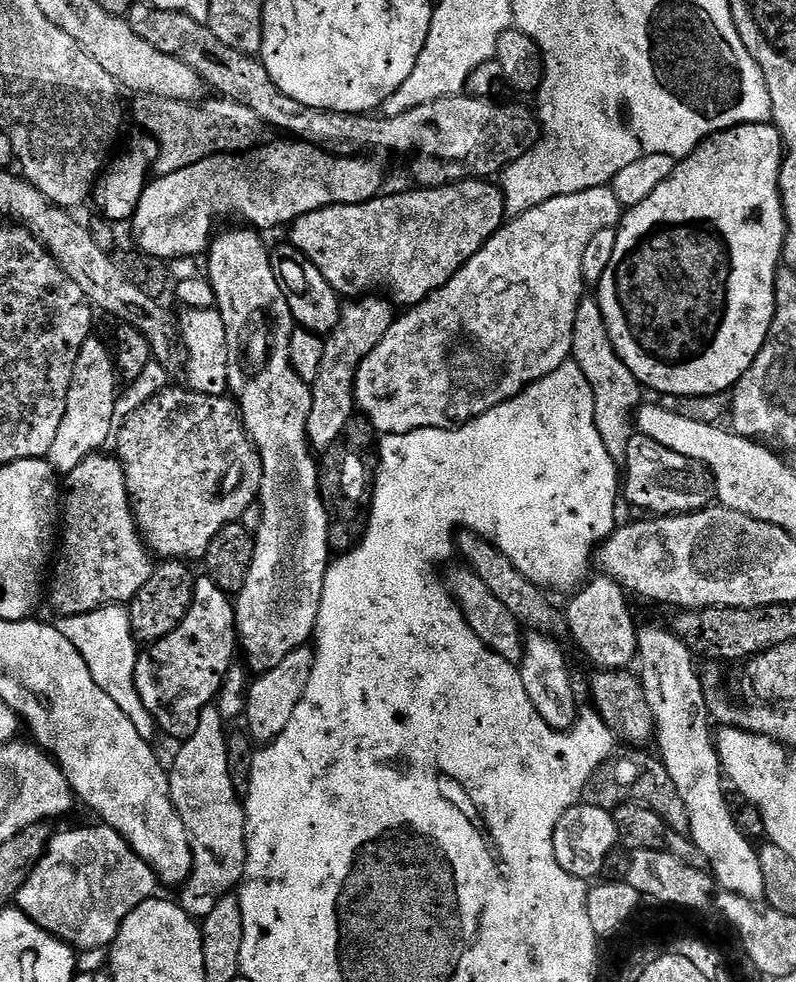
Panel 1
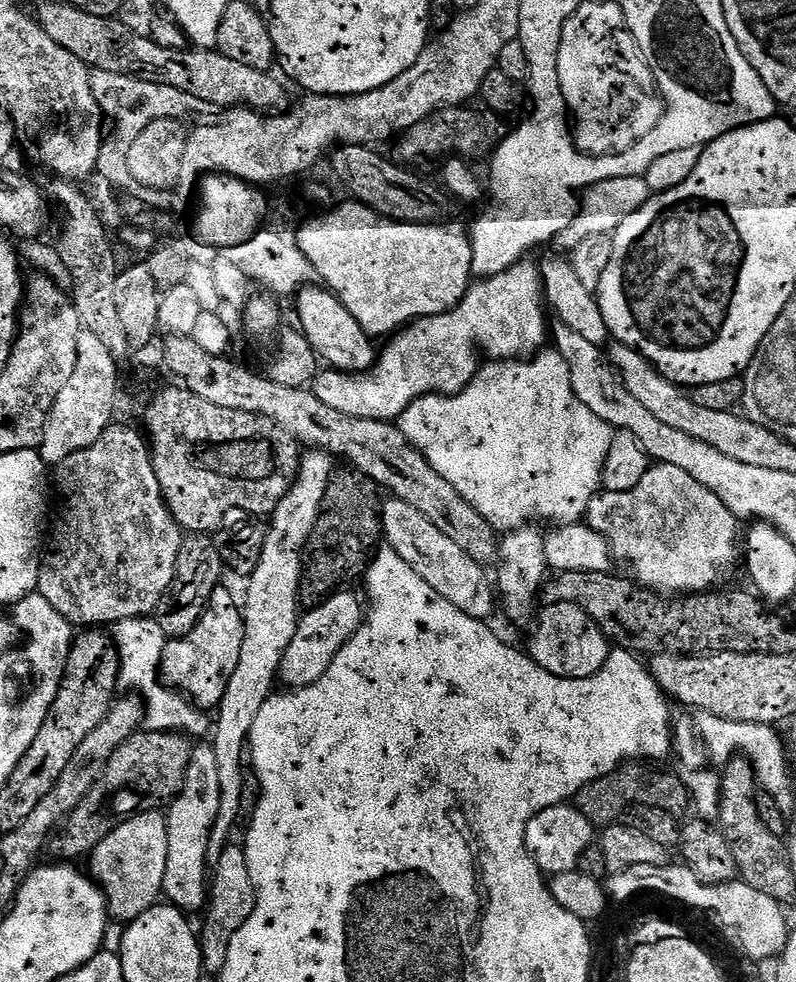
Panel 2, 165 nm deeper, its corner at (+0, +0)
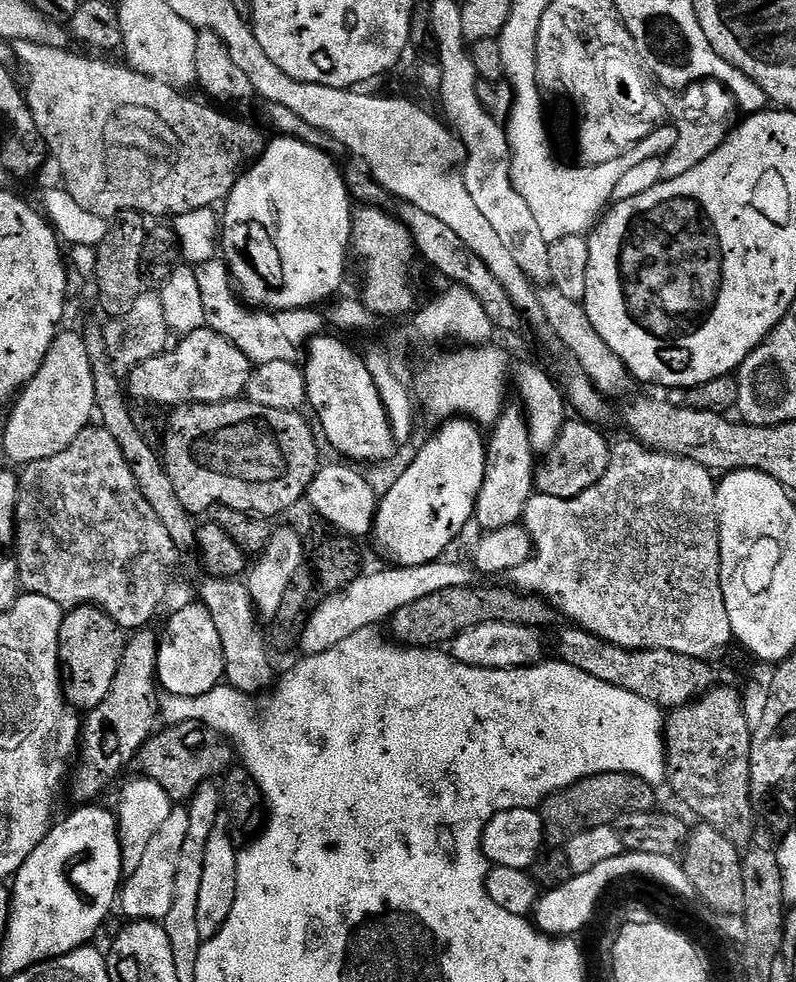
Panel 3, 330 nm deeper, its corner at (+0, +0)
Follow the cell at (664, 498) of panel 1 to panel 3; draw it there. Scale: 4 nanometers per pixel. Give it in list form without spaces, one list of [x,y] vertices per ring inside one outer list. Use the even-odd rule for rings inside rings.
[[[572,418],[560,431],[556,444],[543,457],[542,463],[535,469],[535,491],[542,496],[577,496],[590,486],[594,486],[606,474],[612,457],[610,444],[604,441],[599,427],[579,418]]]

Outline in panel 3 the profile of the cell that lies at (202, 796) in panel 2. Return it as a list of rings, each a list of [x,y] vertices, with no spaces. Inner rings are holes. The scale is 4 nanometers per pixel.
[[[184,806],[173,807],[166,822],[157,831],[147,845],[146,854],[139,863],[138,870],[127,877],[118,897],[119,911],[124,911],[129,921],[155,920],[162,922],[174,904],[175,875],[178,874],[178,858],[182,856],[186,834],[189,833],[190,818]]]

